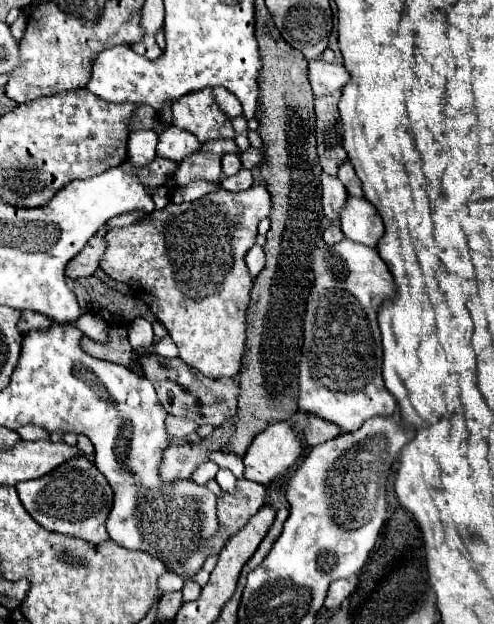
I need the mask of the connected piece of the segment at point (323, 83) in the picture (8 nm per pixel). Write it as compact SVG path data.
M319 59L309 61L309 81L315 97L341 91L349 83L349 79L349 71L339 63L325 63Z

